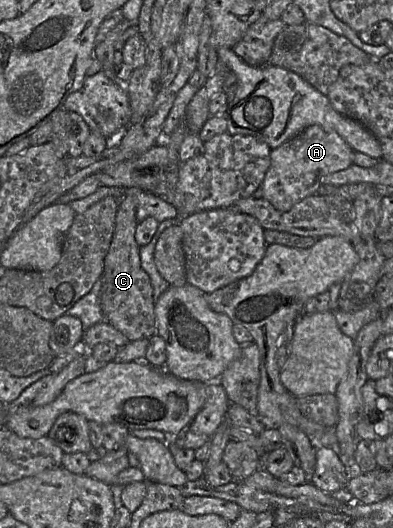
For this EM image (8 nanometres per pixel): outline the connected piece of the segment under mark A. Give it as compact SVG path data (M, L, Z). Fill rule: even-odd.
M313 124L271 150L270 166L261 185L263 197L277 210L287 212L304 198L314 195L323 178L353 164L355 151L335 131Z

